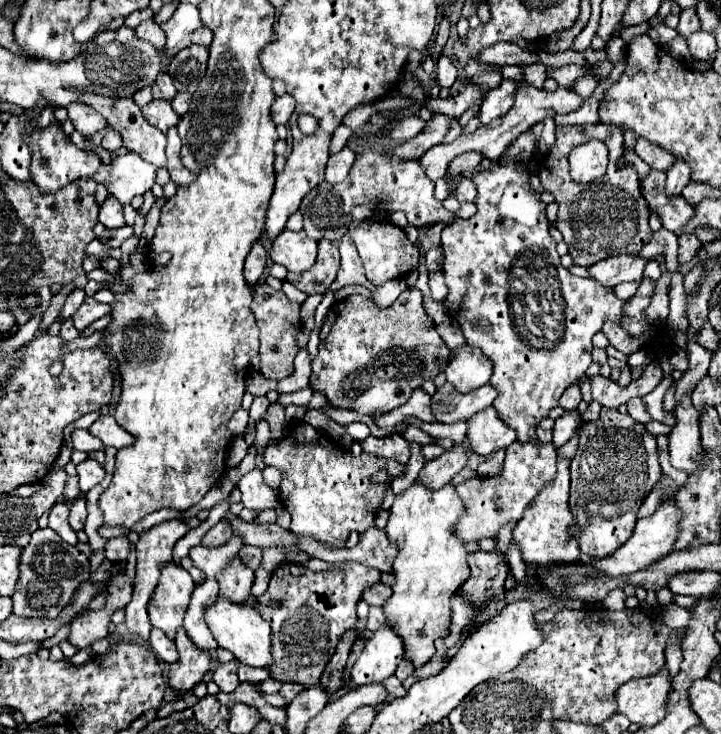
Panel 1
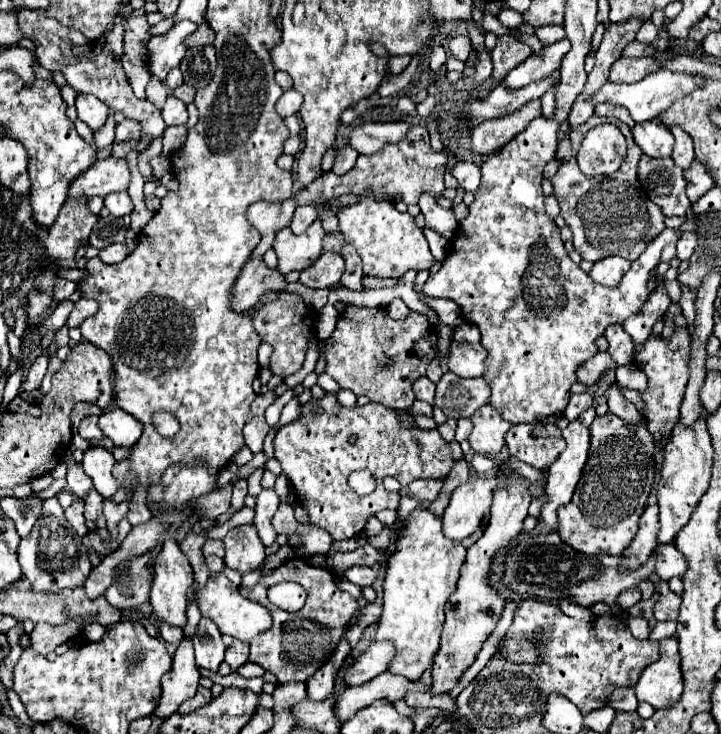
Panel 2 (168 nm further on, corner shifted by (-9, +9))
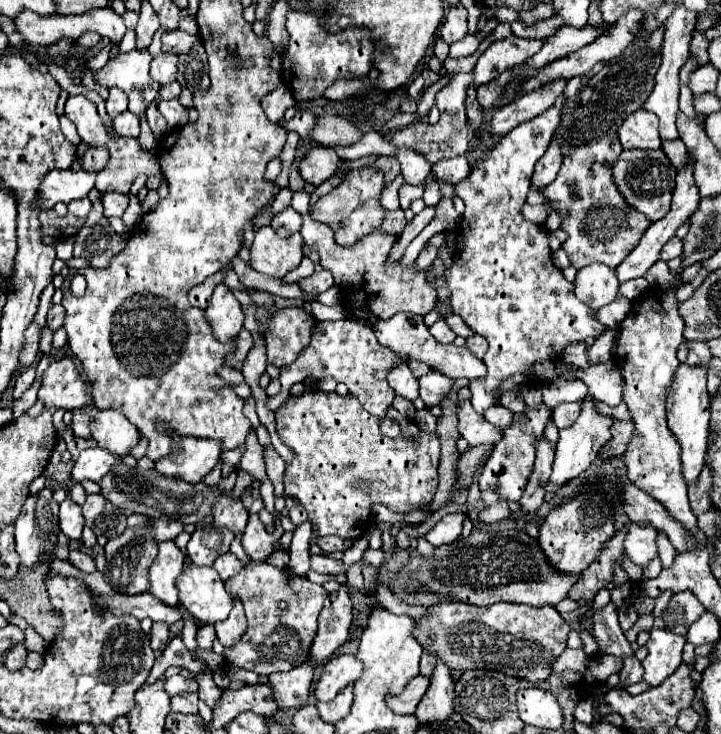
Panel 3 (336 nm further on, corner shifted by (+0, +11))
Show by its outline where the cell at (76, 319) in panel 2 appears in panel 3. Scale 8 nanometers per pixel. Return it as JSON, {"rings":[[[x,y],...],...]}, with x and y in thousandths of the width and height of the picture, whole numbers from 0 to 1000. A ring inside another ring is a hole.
{"rings":[[[74,416],[71,421],[68,421],[68,426],[65,426],[65,446],[71,448],[71,451],[79,451],[85,443],[87,443],[87,416]]]}

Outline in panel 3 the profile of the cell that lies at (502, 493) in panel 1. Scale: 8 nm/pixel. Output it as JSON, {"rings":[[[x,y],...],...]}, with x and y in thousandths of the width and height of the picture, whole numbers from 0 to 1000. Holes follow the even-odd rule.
{"rings":[[[628,699],[628,702],[614,704],[614,707],[589,729],[589,734],[592,734],[598,743],[603,743],[603,745],[628,740],[628,737],[639,729],[642,707],[645,707],[645,699]]]}

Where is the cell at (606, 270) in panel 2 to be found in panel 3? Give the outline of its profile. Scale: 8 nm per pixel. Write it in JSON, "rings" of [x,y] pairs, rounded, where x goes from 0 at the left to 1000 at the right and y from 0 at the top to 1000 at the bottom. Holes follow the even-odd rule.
{"rings":[[[817,361],[811,366],[803,366],[795,391],[800,407],[820,421],[834,421],[836,416],[845,416],[859,399],[853,369],[839,361]]]}

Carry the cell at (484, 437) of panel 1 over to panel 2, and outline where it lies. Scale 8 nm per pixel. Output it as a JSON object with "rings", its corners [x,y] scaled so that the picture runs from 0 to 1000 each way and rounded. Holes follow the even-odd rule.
{"rings":[[[682,552],[666,554],[652,571],[657,576],[657,584],[649,595],[652,609],[666,620],[688,620],[702,606],[699,593],[710,579],[702,576]]]}

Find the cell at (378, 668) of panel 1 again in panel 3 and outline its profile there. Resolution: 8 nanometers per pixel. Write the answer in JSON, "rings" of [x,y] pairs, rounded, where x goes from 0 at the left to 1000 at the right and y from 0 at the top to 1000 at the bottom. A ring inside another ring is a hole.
{"rings":[[[470,892],[451,903],[437,936],[434,947],[440,955],[459,955],[479,933],[490,933],[501,920],[501,903],[492,892]]]}

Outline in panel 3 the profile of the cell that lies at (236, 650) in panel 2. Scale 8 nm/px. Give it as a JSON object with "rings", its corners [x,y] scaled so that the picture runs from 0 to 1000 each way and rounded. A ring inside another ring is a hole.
{"rings":[[[326,813],[323,816],[323,830],[318,835],[318,841],[307,849],[298,851],[298,860],[301,860],[301,871],[307,873],[309,881],[318,881],[318,879],[326,879],[331,873],[331,868],[340,862],[343,857],[343,846],[340,846],[340,835],[337,835],[337,824],[334,819]]]}

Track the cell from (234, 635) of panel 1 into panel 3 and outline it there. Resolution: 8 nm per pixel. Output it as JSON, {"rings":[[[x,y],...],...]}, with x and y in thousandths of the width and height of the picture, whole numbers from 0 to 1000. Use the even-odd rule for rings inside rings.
{"rings":[[[257,772],[245,786],[243,800],[248,802],[248,824],[279,849],[312,846],[323,827],[323,816],[312,805],[304,781],[293,772]]]}

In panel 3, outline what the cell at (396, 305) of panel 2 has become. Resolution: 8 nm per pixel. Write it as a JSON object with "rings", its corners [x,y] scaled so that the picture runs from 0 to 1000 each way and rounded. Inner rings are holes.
{"rings":[[[551,426],[540,437],[523,437],[520,443],[520,459],[528,470],[540,473],[548,484],[564,489],[564,492],[589,492],[598,497],[603,505],[617,508],[620,514],[645,514],[645,516],[670,516],[673,514],[673,495],[664,492],[648,473],[634,473],[628,467],[623,470],[609,470],[595,448],[587,440],[587,432],[578,429],[564,429],[564,426]]]}

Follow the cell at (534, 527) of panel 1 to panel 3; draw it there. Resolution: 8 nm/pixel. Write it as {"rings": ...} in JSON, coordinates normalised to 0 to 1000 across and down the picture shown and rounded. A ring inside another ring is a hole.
{"rings":[[[817,538],[811,541],[809,552],[806,552],[806,565],[800,568],[800,574],[789,582],[789,584],[778,584],[775,587],[775,604],[773,604],[773,614],[770,614],[770,631],[767,631],[767,644],[764,644],[764,658],[781,661],[798,650],[803,650],[822,625],[828,625],[831,612],[845,601],[847,595],[847,579],[850,579],[850,568],[845,565],[834,565],[828,560],[825,544]]]}

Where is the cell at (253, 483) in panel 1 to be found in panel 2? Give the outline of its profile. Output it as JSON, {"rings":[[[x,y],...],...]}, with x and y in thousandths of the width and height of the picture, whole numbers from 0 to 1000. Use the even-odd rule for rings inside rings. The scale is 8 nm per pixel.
{"rings":[[[363,666],[363,672],[355,677],[355,704],[352,704],[352,715],[358,721],[358,729],[363,732],[363,740],[372,745],[383,737],[380,721],[374,715],[374,707],[380,702],[380,696],[386,693],[388,680],[383,674],[380,666]]]}

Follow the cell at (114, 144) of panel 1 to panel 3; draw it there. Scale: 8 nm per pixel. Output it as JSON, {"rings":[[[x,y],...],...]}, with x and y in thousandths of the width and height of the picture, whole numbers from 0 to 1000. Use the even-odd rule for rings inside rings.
{"rings":[[[179,151],[162,157],[157,162],[157,173],[171,187],[193,187],[193,162]]]}

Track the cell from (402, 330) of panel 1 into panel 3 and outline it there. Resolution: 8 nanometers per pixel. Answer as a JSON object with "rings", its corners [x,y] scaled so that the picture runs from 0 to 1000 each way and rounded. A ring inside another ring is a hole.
{"rings":[[[484,435],[465,437],[465,440],[440,440],[434,448],[429,475],[423,475],[423,481],[417,481],[417,486],[406,497],[390,503],[390,514],[387,514],[390,533],[381,541],[370,544],[370,557],[381,563],[398,546],[401,530],[409,522],[423,519],[426,514],[431,514],[437,519],[448,516],[448,514],[465,514],[470,522],[479,522],[484,527],[487,538],[498,541],[506,560],[531,571],[548,541],[545,530],[540,527],[540,522],[534,516],[540,503],[548,495],[556,495],[556,489],[545,486],[545,481],[540,481],[540,475],[534,475],[531,470],[523,467],[523,459],[515,446],[495,443]]]}

